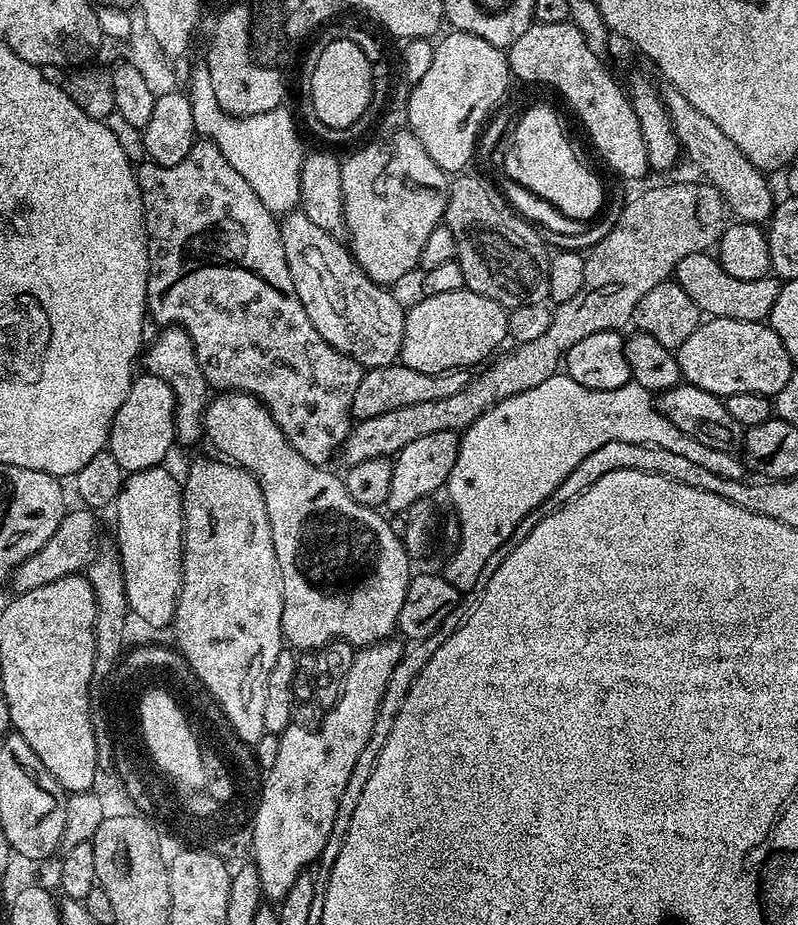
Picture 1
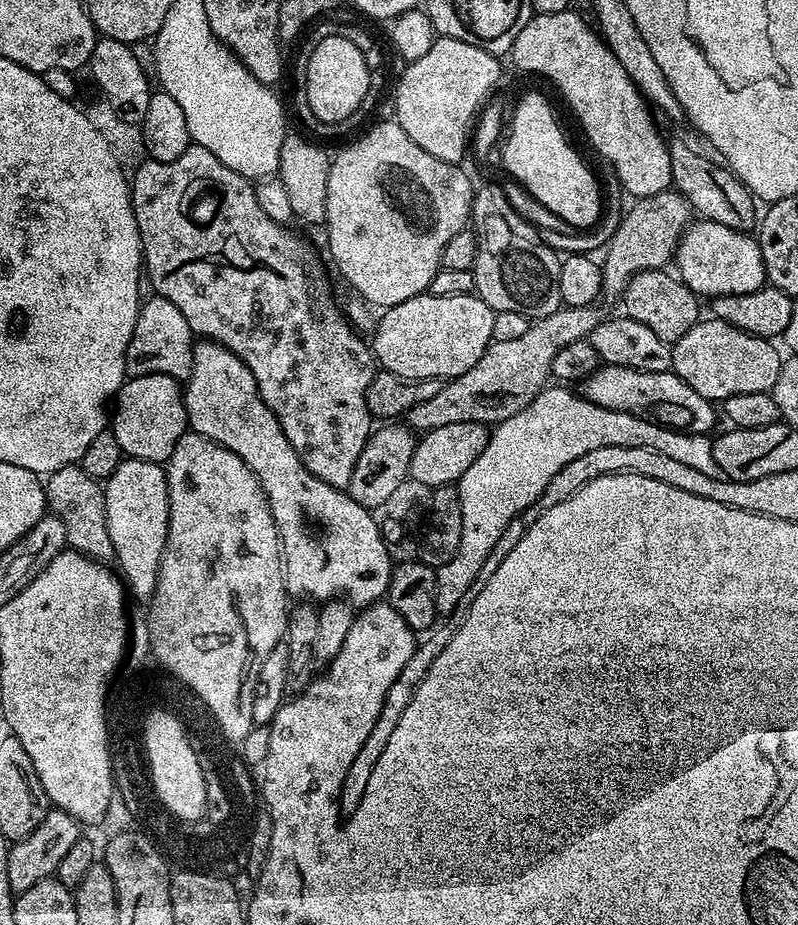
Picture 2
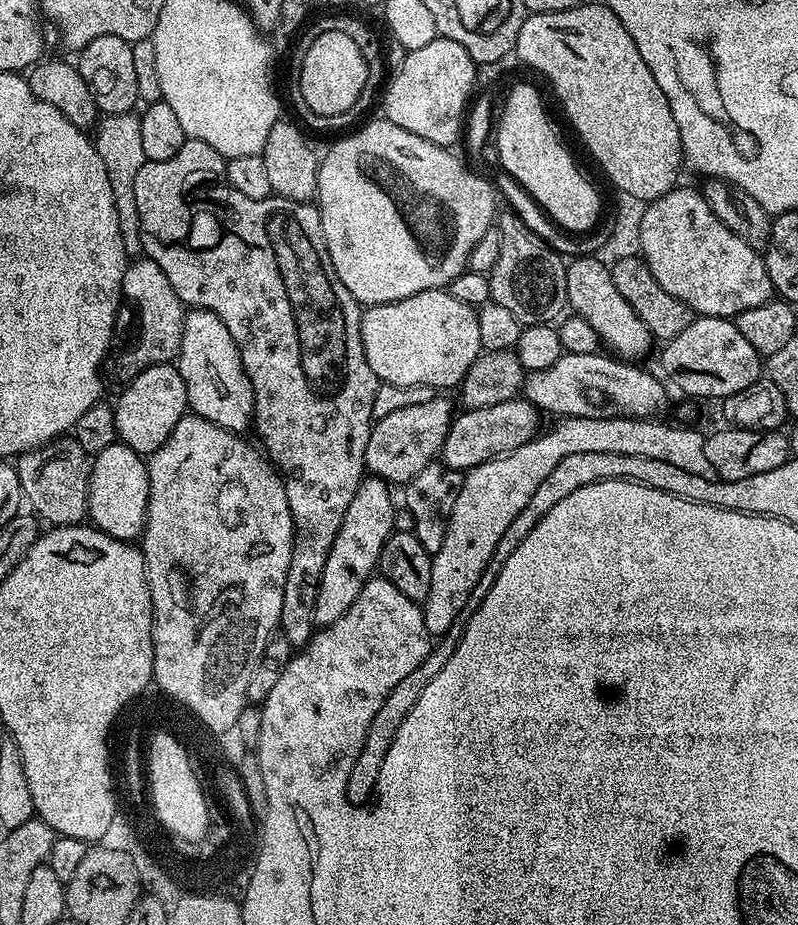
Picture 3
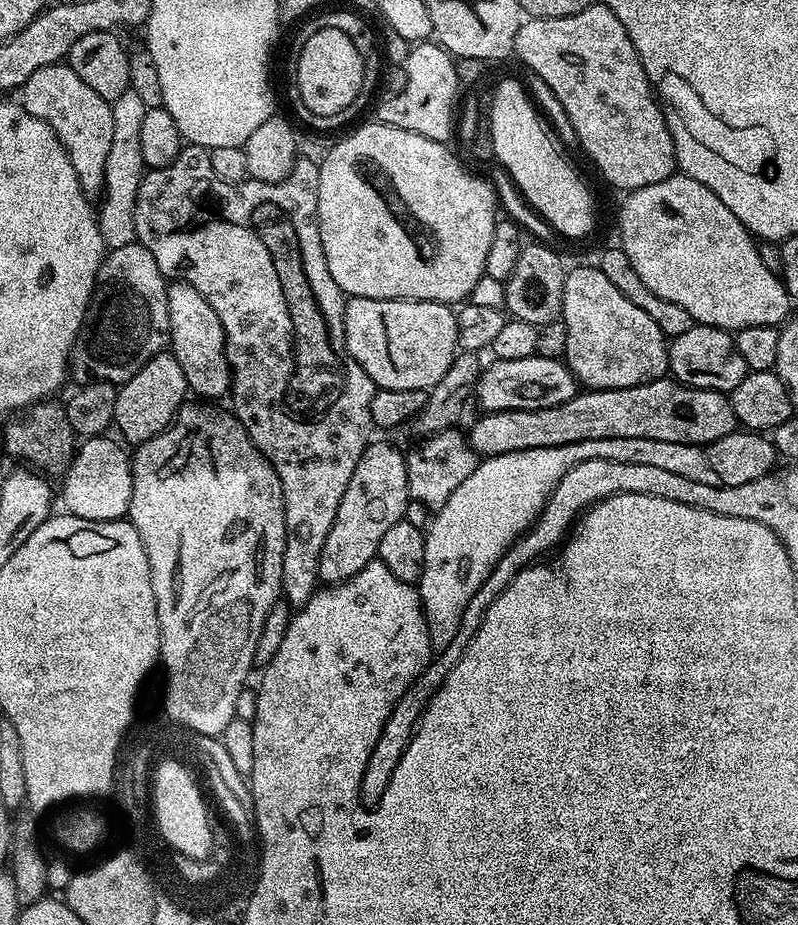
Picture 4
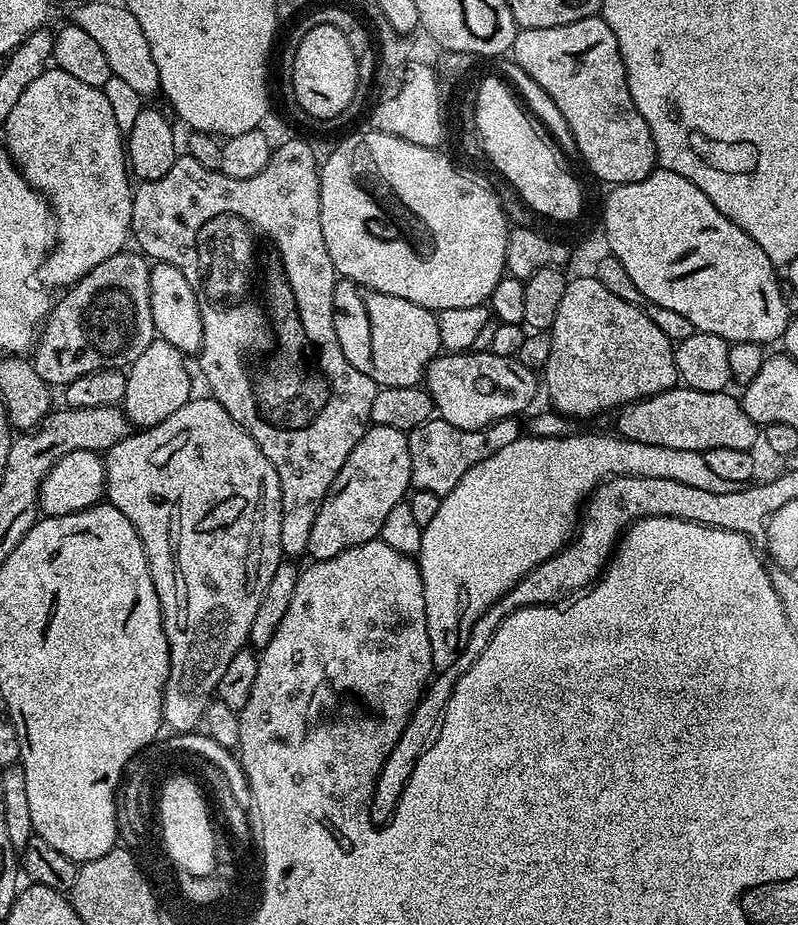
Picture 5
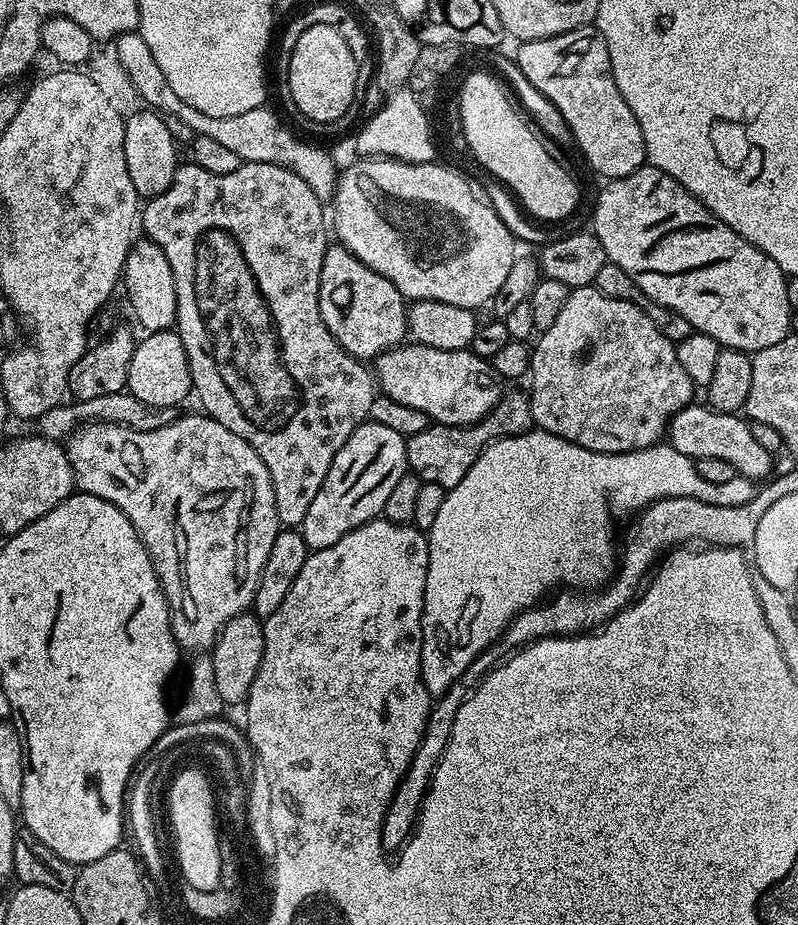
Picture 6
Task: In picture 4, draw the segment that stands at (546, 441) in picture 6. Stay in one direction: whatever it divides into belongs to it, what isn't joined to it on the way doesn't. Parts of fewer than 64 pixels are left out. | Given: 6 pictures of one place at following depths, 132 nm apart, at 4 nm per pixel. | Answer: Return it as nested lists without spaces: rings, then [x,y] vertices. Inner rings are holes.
[[[602,438],[481,459],[474,474],[446,498],[446,506],[435,509],[424,532],[426,562],[418,587],[433,649],[450,646],[454,634],[458,634],[462,613],[470,606],[470,598],[474,598],[474,590],[486,582],[490,570],[494,570],[512,543],[532,527],[562,474],[575,464],[592,458],[638,462],[638,466],[655,466],[682,478],[691,478],[693,482],[706,482],[706,486],[721,484],[701,445],[658,442],[658,438]]]

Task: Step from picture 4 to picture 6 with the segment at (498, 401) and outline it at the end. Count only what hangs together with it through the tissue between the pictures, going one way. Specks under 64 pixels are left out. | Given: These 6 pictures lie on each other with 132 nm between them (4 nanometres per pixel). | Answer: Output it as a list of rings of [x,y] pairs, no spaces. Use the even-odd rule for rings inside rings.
[[[405,342],[376,357],[374,376],[379,391],[391,400],[422,410],[429,421],[459,428],[488,416],[506,391],[491,363],[468,348],[434,350],[425,344]]]

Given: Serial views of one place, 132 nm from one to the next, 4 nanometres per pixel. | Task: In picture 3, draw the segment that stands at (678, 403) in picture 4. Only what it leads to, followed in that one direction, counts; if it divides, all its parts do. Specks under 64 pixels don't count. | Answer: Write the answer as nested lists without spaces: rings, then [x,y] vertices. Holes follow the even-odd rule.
[[[523,398],[498,402],[498,406],[469,408],[461,413],[461,416],[459,413],[453,419],[439,455],[439,459],[447,468],[457,470],[477,468],[495,460],[497,456],[518,450],[522,445],[529,444],[542,428],[540,409]]]

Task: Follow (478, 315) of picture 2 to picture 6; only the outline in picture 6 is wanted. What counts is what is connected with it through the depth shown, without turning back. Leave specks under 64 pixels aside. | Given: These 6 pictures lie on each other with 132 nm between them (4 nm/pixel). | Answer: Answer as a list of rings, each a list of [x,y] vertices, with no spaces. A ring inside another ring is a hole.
[[[339,242],[329,243],[326,254],[322,258],[322,278],[320,279],[320,289],[318,290],[318,302],[322,310],[322,322],[334,334],[334,338],[348,351],[351,356],[355,356],[361,362],[375,361],[376,357],[390,349],[405,343],[408,331],[408,310],[406,298],[382,274],[370,270],[361,262],[349,248],[344,247]]]

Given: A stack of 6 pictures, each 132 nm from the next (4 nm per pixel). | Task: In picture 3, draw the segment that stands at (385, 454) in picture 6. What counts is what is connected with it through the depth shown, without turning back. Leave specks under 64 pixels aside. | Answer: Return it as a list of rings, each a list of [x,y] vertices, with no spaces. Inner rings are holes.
[[[375,478],[361,480],[358,490],[354,494],[354,502],[350,502],[350,510],[346,510],[346,514],[342,518],[342,526],[330,546],[330,554],[326,558],[326,570],[322,570],[322,582],[318,586],[318,602],[314,606],[314,618],[317,625],[323,626],[338,622],[338,618],[342,618],[342,614],[346,614],[346,610],[350,610],[350,606],[354,606],[354,598],[358,598],[358,594],[362,594],[362,586],[366,586],[366,582],[373,579],[380,563],[382,546],[393,533],[392,523],[396,508],[394,503],[392,504],[391,491],[393,492],[393,489],[385,481]]]

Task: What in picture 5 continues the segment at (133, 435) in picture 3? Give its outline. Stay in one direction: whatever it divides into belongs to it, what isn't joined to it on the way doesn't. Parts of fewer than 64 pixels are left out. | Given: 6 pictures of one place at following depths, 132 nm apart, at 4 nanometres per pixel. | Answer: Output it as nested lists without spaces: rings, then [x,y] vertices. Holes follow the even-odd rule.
[[[159,338],[152,340],[146,351],[138,357],[126,372],[126,394],[122,405],[124,413],[133,429],[143,430],[158,426],[158,422],[166,422],[174,410],[193,399],[192,376],[188,373],[185,353],[178,351],[170,342]]]

